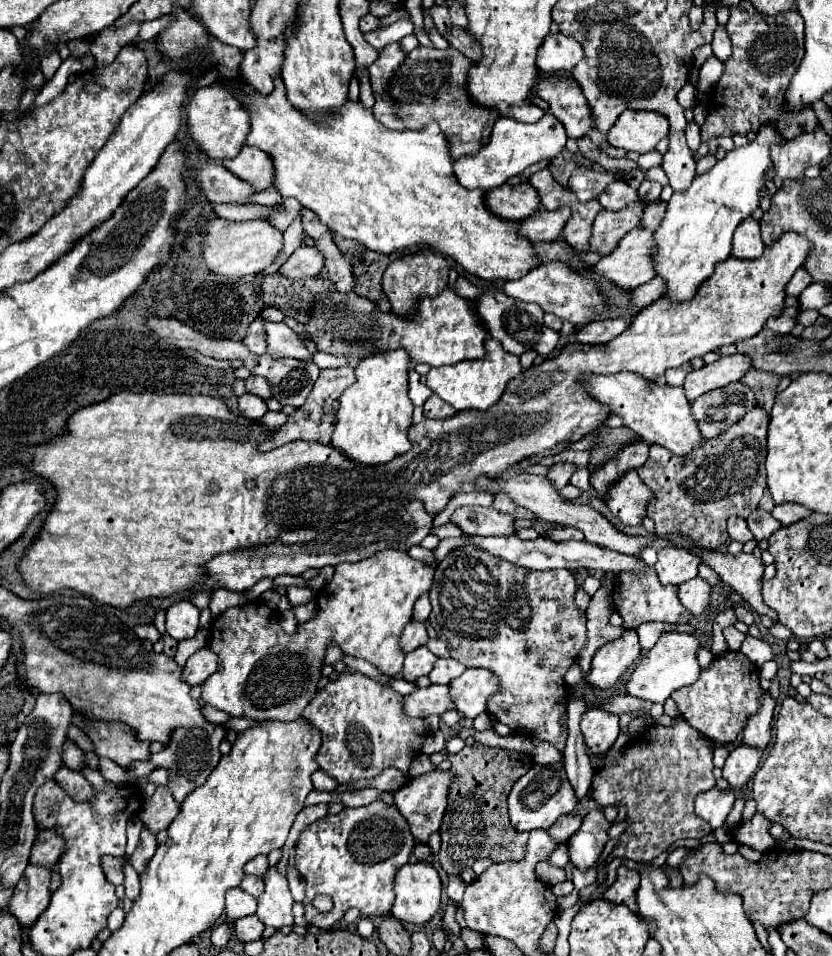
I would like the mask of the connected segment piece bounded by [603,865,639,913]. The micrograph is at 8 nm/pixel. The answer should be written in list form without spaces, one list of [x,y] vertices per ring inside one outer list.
[[[619,867],[619,877],[617,881],[605,891],[605,899],[611,901],[611,903],[621,903],[621,905],[627,905],[633,913],[637,911],[637,901],[635,901],[635,893],[637,893],[637,887],[639,887],[639,873],[633,871],[633,869],[627,869],[627,867]]]

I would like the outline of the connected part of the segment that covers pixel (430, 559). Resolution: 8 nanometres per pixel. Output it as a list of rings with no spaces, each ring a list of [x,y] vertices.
[[[411,547],[409,551],[407,551],[413,559],[417,559],[417,561],[423,561],[425,565],[433,565],[435,563],[435,555],[433,555],[433,551],[429,551],[429,549],[423,549],[423,547]]]

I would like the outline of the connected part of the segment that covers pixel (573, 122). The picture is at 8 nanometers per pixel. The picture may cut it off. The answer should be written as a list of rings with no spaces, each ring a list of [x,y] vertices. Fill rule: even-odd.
[[[541,83],[535,95],[549,103],[551,113],[563,123],[567,137],[579,139],[593,129],[591,109],[577,83]]]

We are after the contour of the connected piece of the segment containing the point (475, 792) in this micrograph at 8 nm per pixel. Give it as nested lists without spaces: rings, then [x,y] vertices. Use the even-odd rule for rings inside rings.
[[[471,745],[457,755],[447,753],[455,779],[449,785],[449,803],[441,823],[441,849],[437,859],[447,875],[459,877],[463,869],[471,869],[477,859],[489,857],[495,863],[519,861],[525,855],[529,833],[517,833],[507,815],[507,795],[513,783],[523,777],[533,765],[533,757],[519,751],[505,751],[497,747]],[[481,847],[511,847],[511,849],[481,849]]]

